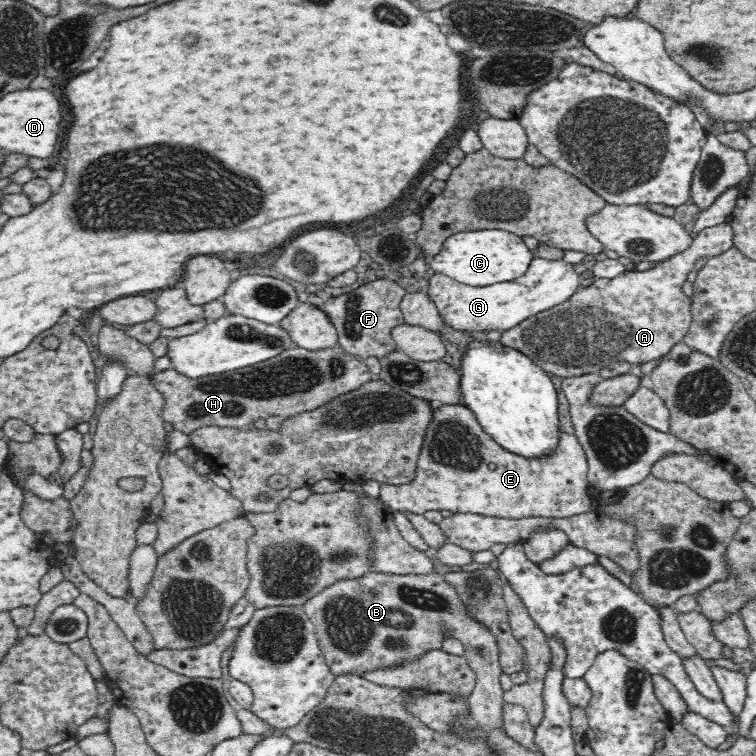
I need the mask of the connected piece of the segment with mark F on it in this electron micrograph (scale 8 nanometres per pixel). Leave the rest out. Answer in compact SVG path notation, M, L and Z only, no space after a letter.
M376 279L353 291L323 298L319 307L336 327L336 344L342 347L344 353L360 358L360 360L368 356L377 356L380 360L398 349L391 332L395 326L400 326L405 322L400 308L404 294L405 290L398 285L397 280Z

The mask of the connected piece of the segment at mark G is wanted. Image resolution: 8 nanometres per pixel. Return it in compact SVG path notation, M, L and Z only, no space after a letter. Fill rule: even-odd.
M564 251L561 259L532 259L528 270L520 278L490 286L462 284L445 274L436 272L428 280L428 294L452 330L460 332L504 332L519 325L524 319L550 310L567 300L581 286L581 279L574 265L585 257L584 253Z

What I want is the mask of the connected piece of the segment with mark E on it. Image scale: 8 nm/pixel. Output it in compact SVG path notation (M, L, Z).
M435 404L432 406L432 421L426 430L423 444L421 447L421 454L419 455L416 465L416 476L409 484L394 485L381 484L379 499L392 511L400 511L403 513L421 514L429 510L439 510L446 514L451 513L472 513L482 514L486 516L496 516L498 518L530 518L532 516L542 516L544 518L568 518L576 514L582 514L584 512L590 512L597 508L597 503L592 494L590 494L590 488L588 487L588 458L585 451L582 449L580 443L578 443L575 435L562 433L562 440L560 440L560 446L556 450L556 454L550 454L546 458L540 458L540 460L527 460L526 458L517 457L514 454L508 453L502 446L498 446L494 440L489 437L488 434L483 432L483 427L477 422L476 415L464 404L460 405L442 405Z

